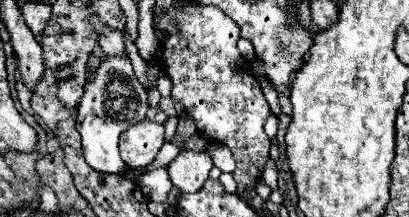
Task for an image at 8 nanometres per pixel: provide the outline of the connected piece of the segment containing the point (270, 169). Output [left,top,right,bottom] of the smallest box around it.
[262,156,278,190]

